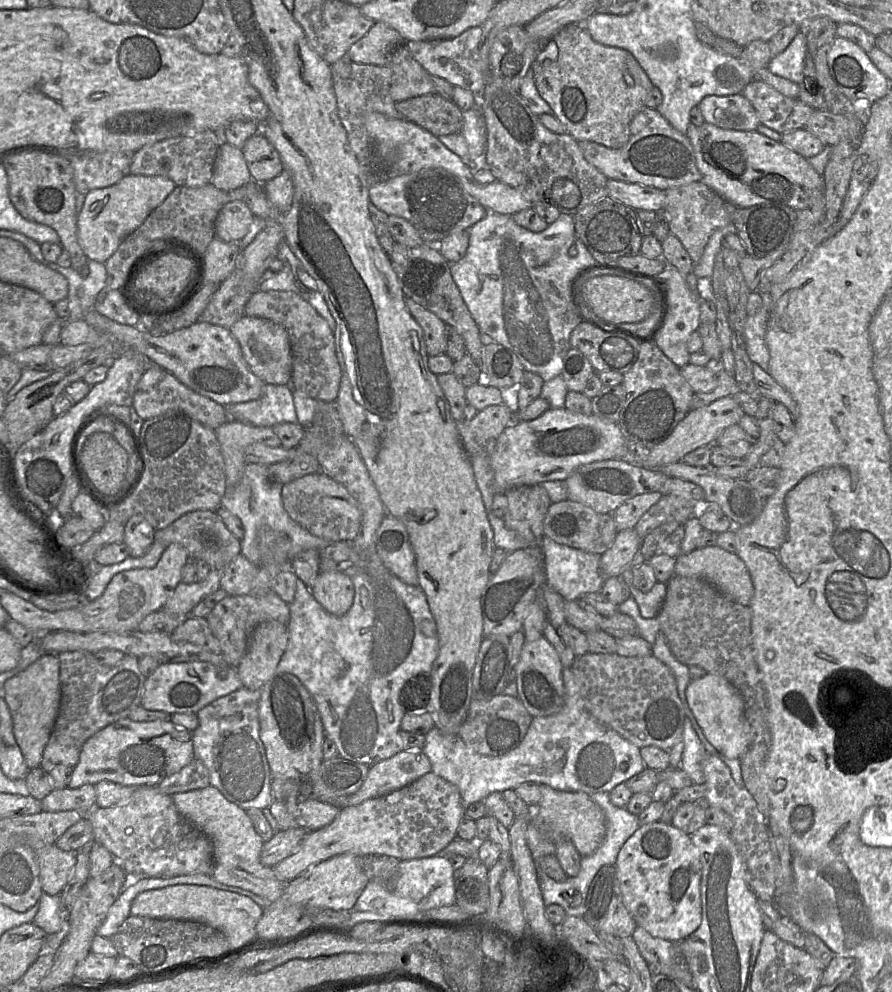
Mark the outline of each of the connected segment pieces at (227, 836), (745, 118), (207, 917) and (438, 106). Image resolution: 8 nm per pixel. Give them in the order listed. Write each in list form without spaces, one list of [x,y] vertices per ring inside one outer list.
[[[211,785],[171,796],[183,819],[211,841],[214,858],[211,875],[213,879],[228,886],[248,890],[268,902],[276,901],[283,894],[287,883],[276,877],[274,867],[267,867],[261,863],[260,853],[264,841],[243,808],[229,801]]]
[[[741,93],[706,96],[698,104],[698,108],[706,123],[723,129],[755,131],[760,125],[754,107]]]
[[[180,884],[140,893],[132,902],[130,915],[153,919],[188,920],[206,924],[222,932],[228,942],[227,952],[248,944],[256,933],[263,909],[251,898],[208,886]]]
[[[432,93],[396,103],[402,118],[411,121],[434,136],[460,133],[463,111],[451,100]]]

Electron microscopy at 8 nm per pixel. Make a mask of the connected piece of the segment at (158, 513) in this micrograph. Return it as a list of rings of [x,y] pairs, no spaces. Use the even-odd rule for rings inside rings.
[[[171,410],[157,417],[145,420],[142,426],[140,437],[138,438],[140,440],[145,460],[145,471],[143,477],[138,487],[133,491],[133,493],[120,504],[105,506],[94,501],[98,508],[104,511],[106,515],[106,520],[116,521],[125,526],[132,516],[142,515],[155,530],[159,530],[167,527],[188,512],[192,512],[195,510],[210,510],[216,512],[221,507],[221,500],[226,492],[225,462],[219,442],[215,434],[215,430],[204,426],[202,423],[181,410]]]

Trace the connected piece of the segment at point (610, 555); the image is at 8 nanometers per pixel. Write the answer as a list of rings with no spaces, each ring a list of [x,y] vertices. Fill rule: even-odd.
[[[634,528],[618,531],[612,545],[600,556],[600,572],[605,578],[618,576],[628,565],[638,559],[638,551],[641,539]]]

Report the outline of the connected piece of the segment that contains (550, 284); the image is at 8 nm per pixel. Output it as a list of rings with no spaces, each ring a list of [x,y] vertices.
[[[488,211],[468,232],[465,256],[449,268],[463,301],[483,334],[483,346],[486,341],[494,341],[513,351],[524,371],[536,373],[543,379],[540,397],[547,400],[551,408],[565,408],[569,390],[561,372],[571,348],[571,333],[580,323],[570,297],[570,282],[579,270],[597,262],[583,246],[580,246],[579,255],[569,255],[569,248],[577,239],[573,215],[560,214],[544,231],[535,233],[518,225],[512,215]]]

